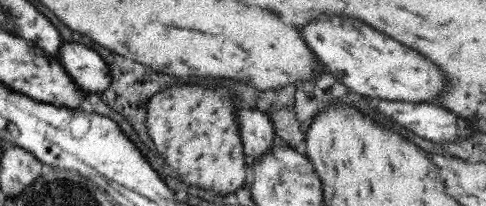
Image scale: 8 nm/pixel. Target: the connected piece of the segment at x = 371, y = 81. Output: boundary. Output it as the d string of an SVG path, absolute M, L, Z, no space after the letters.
M317 16L303 26L303 40L333 78L349 91L371 99L434 104L447 87L445 74L437 72L433 62L355 18Z

